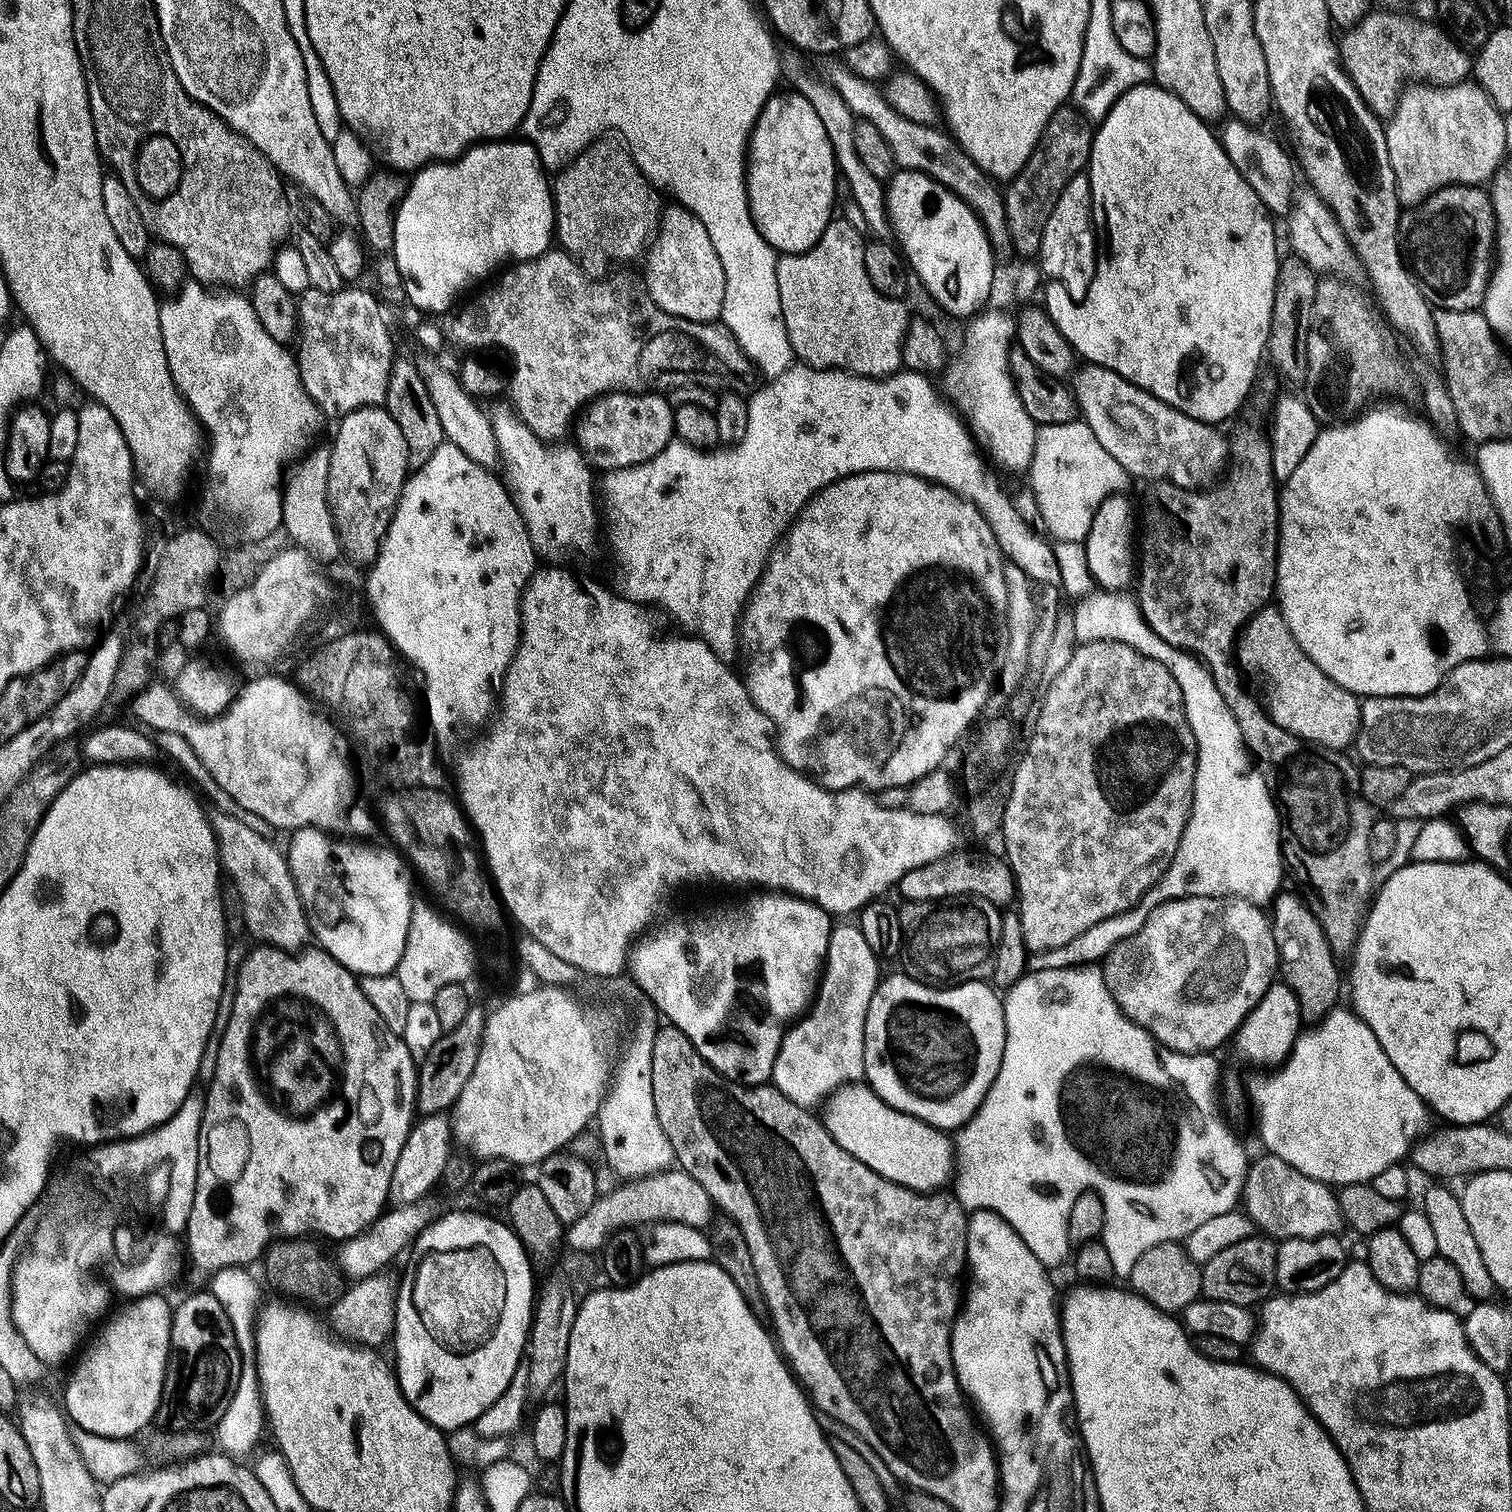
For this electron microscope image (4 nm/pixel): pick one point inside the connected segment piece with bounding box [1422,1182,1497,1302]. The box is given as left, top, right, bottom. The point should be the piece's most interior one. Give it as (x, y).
(1448, 1217)

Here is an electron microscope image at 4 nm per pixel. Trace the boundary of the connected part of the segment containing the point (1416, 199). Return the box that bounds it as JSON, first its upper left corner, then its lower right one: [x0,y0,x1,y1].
[1384,82,1509,206]

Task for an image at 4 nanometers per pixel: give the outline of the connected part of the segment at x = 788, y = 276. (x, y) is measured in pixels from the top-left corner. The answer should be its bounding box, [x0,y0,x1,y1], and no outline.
[777,218,910,380]

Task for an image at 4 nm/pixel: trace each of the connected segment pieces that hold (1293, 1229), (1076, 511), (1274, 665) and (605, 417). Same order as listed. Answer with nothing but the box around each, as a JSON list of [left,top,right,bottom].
[[1242,1154,1342,1238],[1028,420,1130,543],[1236,607,1361,750],[574,390,674,472]]

